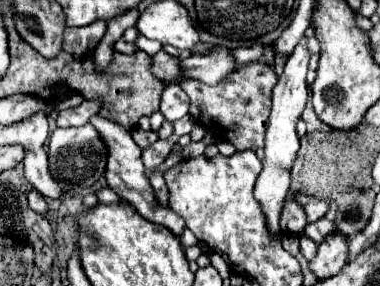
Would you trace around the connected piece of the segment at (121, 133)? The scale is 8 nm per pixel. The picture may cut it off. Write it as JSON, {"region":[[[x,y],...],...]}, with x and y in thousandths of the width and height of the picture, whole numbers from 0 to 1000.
{"region":[[[242,402],[242,409],[237,409],[237,430],[247,430],[253,458],[263,465],[268,493],[274,493],[279,514],[284,514],[284,577],[279,577],[279,633],[284,633],[284,654],[289,654],[305,682],[316,682],[326,703],[337,703],[337,710],[358,731],[363,752],[374,752],[374,759],[389,766],[389,773],[405,773],[405,780],[416,780],[416,787],[442,794],[463,829],[474,829],[474,822],[484,815],[484,801],[489,801],[489,773],[484,773],[468,745],[447,738],[447,724],[416,717],[411,682],[405,682],[405,668],[400,668],[400,654],[395,654],[389,619],[384,619],[384,591],[379,591],[374,556],[368,556],[374,521],[353,500],[347,472],[342,472],[321,437],[289,430],[284,416],[268,416],[263,402]]]}

